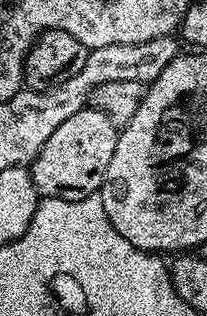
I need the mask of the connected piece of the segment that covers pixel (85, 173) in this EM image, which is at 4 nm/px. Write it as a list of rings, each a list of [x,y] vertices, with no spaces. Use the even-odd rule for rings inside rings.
[[[87,106],[66,119],[54,134],[47,138],[41,152],[33,158],[30,171],[37,193],[41,197],[77,200],[95,196],[106,178],[110,158],[114,158],[114,146],[118,130],[102,110]]]

